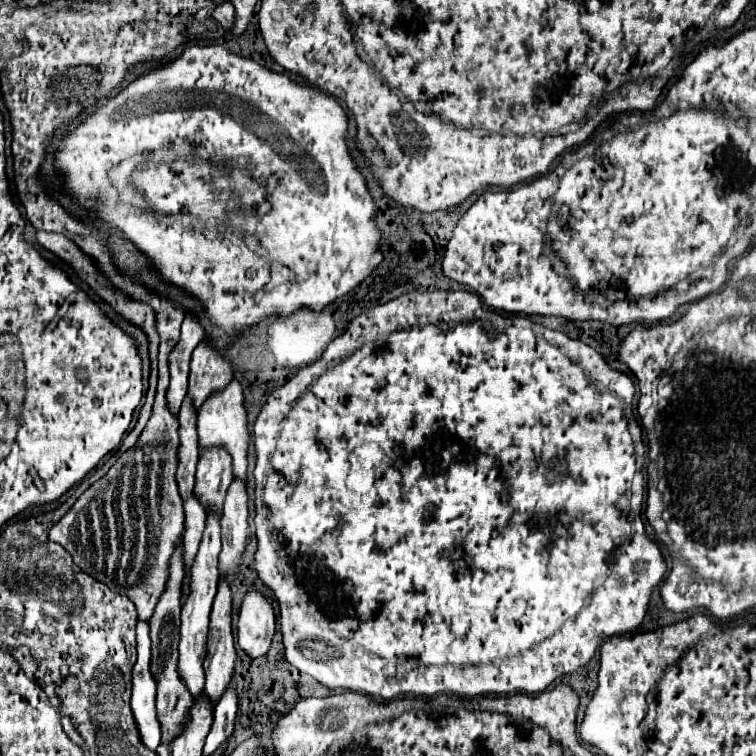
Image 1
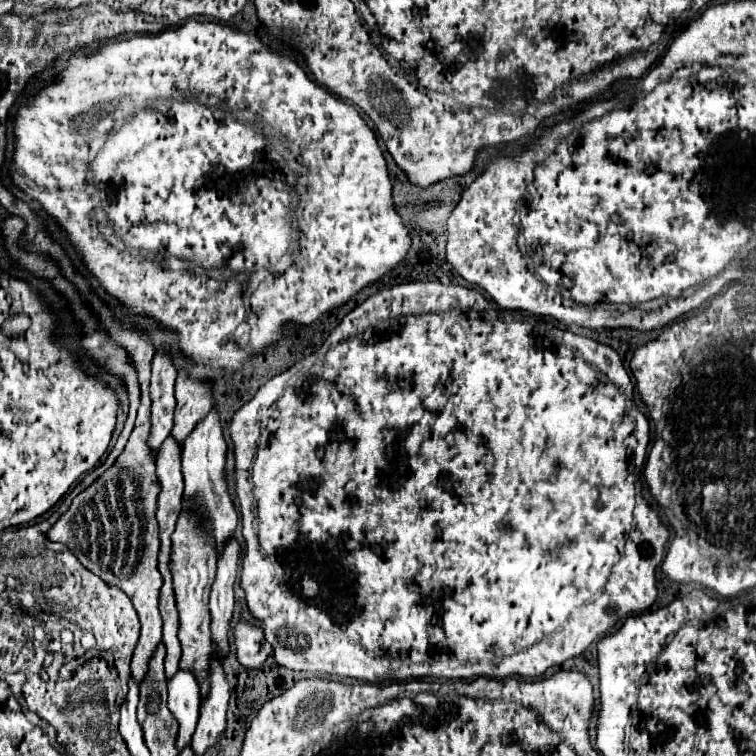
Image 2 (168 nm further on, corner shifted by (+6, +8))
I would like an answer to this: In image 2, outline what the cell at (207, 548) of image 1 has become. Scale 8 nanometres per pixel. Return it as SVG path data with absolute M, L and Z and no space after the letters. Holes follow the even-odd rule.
M177 672L173 680L169 680L167 688L169 688L167 708L171 716L179 722L175 746L181 752L183 748L189 746L189 740L195 732L201 700L197 700L197 684L193 684L193 676L189 676L189 672Z

